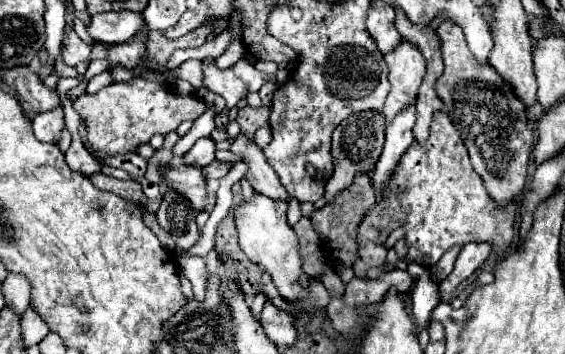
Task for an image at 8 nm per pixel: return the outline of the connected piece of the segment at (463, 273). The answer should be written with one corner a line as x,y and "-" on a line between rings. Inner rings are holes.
469,242
463,246
453,272
439,284
441,290
441,300
449,302
453,298
453,290
467,280
491,254
491,244
489,242

